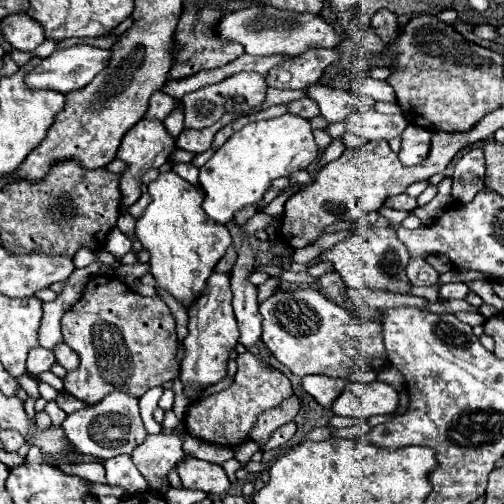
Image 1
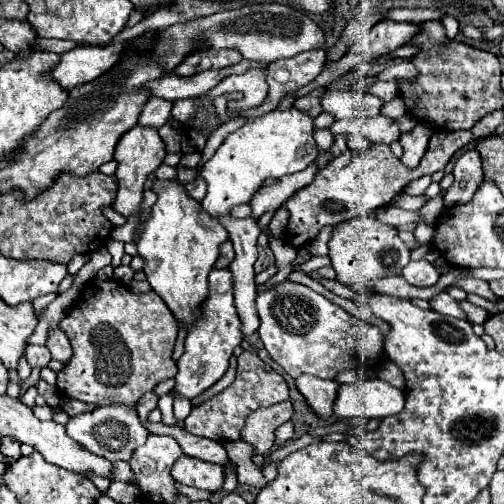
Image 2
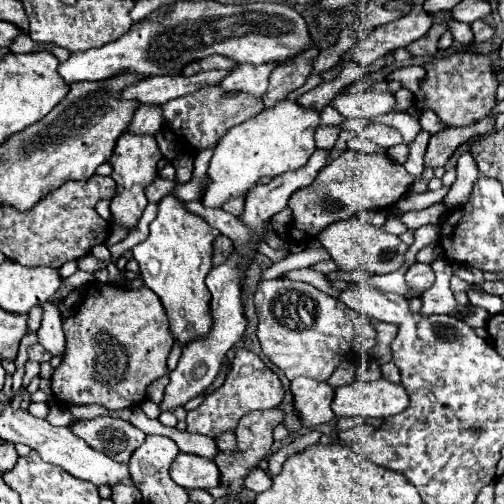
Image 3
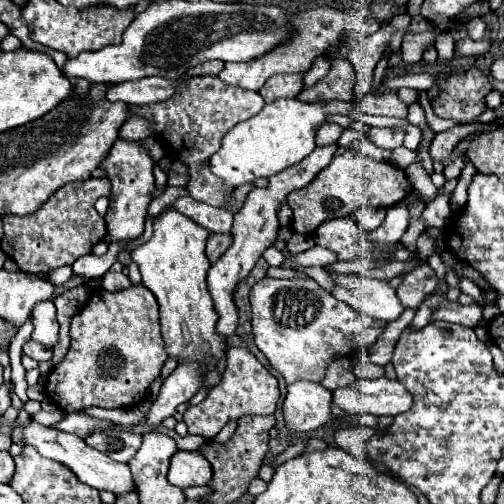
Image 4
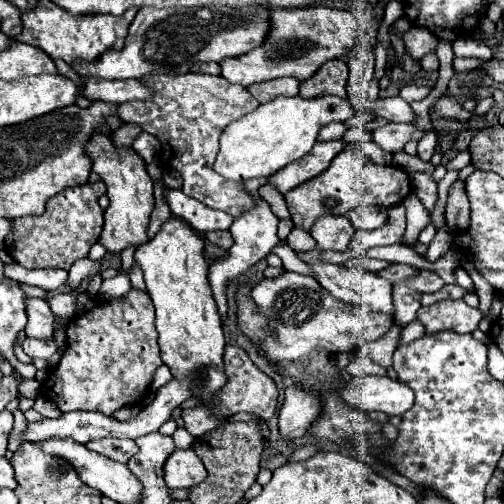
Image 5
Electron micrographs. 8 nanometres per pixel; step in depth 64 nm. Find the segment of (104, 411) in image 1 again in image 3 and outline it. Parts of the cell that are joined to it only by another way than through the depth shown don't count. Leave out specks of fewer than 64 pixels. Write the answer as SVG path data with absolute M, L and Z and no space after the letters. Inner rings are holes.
M100 416L94 420L80 420L72 426L72 432L80 436L88 446L112 456L116 462L128 462L132 452L144 442L146 434L126 420Z

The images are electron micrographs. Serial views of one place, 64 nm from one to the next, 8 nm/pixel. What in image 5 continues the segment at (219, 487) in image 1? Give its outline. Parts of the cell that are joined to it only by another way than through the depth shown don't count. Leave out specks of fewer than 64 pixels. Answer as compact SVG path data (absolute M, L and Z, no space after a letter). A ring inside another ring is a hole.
M174 450L164 462L164 480L168 488L188 488L196 486L206 478L206 468L200 464L196 452Z

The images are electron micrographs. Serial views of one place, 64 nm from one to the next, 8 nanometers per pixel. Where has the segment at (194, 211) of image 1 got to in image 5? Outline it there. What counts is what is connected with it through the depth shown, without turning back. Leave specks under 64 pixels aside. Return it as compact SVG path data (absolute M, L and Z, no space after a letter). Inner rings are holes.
M172 216L162 230L144 246L140 246L134 254L136 264L144 272L146 290L156 308L156 332L158 332L158 346L160 358L170 368L174 378L190 378L190 392L192 398L198 398L198 406L214 406L216 392L226 384L224 374L224 334L222 334L222 320L212 296L212 288L208 282L208 262L204 260L204 240L200 234L182 218Z

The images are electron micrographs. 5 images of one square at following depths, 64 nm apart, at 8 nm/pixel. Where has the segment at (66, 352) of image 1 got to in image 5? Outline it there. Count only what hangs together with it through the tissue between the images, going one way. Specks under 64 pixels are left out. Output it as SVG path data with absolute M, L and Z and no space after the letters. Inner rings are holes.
M26 298L26 314L28 314L28 322L26 322L26 336L30 338L48 338L54 334L52 322L54 322L54 314L48 308L46 300L38 300L38 298Z

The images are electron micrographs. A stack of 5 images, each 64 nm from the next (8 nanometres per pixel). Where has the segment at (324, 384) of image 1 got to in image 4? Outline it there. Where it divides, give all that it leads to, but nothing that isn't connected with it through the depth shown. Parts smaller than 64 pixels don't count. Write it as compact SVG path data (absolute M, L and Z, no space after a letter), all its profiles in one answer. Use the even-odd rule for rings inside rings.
M298 380L286 388L284 424L292 432L312 432L328 424L332 416L332 392L322 384Z

